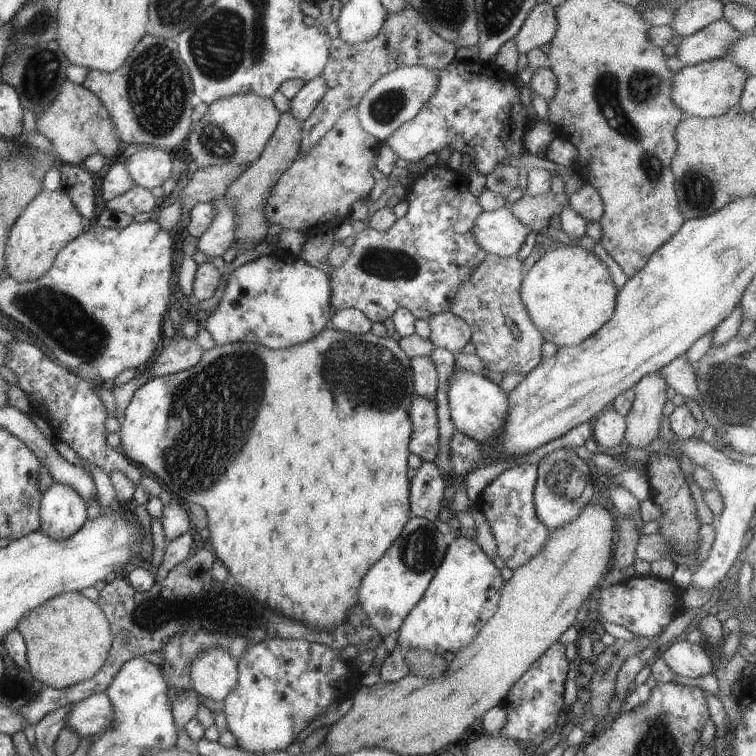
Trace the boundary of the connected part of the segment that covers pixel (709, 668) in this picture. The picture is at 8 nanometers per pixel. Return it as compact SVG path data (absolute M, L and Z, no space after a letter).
M686 639L673 642L661 654L661 658L671 668L677 679L682 676L697 678L697 676L716 673L718 670L707 656L705 647Z

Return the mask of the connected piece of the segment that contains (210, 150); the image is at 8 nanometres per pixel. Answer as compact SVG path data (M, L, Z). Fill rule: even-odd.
M241 93L220 98L213 101L200 119L193 123L182 147L193 164L199 167L227 163L249 165L263 152L279 117L280 113L270 97Z

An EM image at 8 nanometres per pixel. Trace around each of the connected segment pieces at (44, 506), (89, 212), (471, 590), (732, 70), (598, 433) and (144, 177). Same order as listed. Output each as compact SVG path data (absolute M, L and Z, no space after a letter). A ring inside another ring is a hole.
M51 483L41 495L37 530L55 540L70 537L86 521L86 502L73 488Z
M62 163L60 172L60 185L65 194L72 200L77 212L90 224L96 216L96 195L93 193L93 178L89 171L81 165Z
M463 535L457 536L456 539L448 538L445 554L433 578L396 630L396 644L402 648L403 652L409 649L423 649L437 655L445 651L455 654L460 648L467 646L497 608L503 582L499 571L473 539L465 538Z
M727 56L685 65L679 72L672 74L670 99L685 116L716 117L738 104L747 77L748 74L736 67Z
M603 410L591 421L591 437L597 443L600 450L623 444L626 422L615 410Z
M148 147L129 155L124 162L134 184L151 189L161 186L171 176L172 158L166 149Z

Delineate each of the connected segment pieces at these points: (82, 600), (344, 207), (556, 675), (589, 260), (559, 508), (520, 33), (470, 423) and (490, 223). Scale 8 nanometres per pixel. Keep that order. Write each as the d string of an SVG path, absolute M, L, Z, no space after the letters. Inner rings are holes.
M79 591L64 592L23 613L16 629L26 646L26 669L41 684L62 689L91 678L103 666L112 634L108 620L96 602Z
M356 107L348 108L304 155L299 155L275 181L264 204L269 224L305 232L309 225L326 223L335 228L348 218L351 204L365 199L374 182L371 168L376 163L380 142L360 127Z
M555 642L532 662L507 691L501 704L506 712L506 723L497 734L514 740L524 750L539 746L554 731L557 715L563 711L563 683L567 670L569 661L565 658L565 645Z
M571 242L565 246L541 255L532 267L523 274L520 282L520 299L531 322L538 328L544 342L553 343L557 348L579 344L600 326L603 326L615 306L617 288L611 281L607 266L593 252L589 252L587 242Z
M559 448L545 454L536 464L537 476L534 486L534 509L540 523L549 530L572 521L579 516L583 507L597 499L593 478L585 461L573 448Z
M547 1L535 3L513 38L516 50L518 53L526 53L529 49L543 46L550 42L555 33L554 8Z
M451 371L447 381L447 402L454 430L478 443L489 445L494 441L506 420L508 400L506 392L489 379L469 371Z
M508 205L492 211L481 211L472 226L475 242L486 254L500 257L517 252L529 231Z

